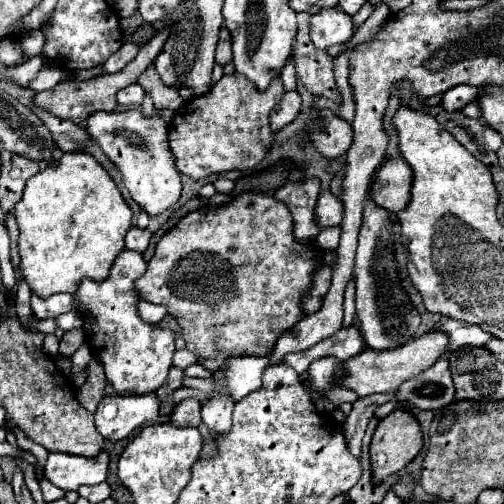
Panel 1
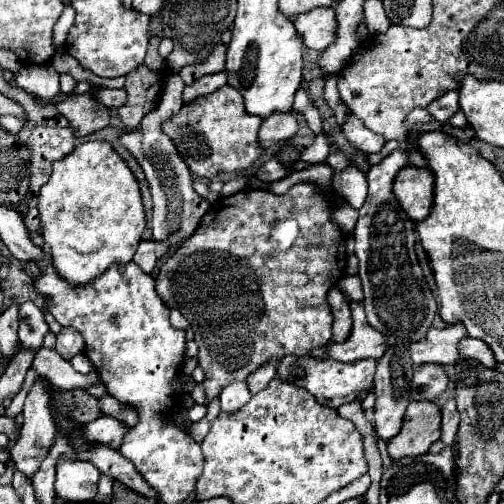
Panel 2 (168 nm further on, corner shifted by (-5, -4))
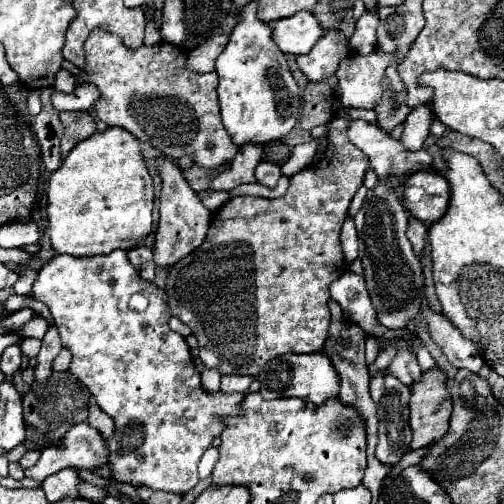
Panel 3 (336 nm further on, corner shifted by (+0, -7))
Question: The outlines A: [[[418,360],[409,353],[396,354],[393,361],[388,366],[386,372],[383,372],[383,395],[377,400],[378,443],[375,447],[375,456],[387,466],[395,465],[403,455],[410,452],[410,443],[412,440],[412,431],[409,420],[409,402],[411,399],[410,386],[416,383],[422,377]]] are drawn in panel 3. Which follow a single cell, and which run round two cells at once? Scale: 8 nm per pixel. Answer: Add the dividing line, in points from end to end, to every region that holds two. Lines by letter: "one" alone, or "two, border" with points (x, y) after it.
A: two, border (386, 371), (391, 372), (409, 386)

